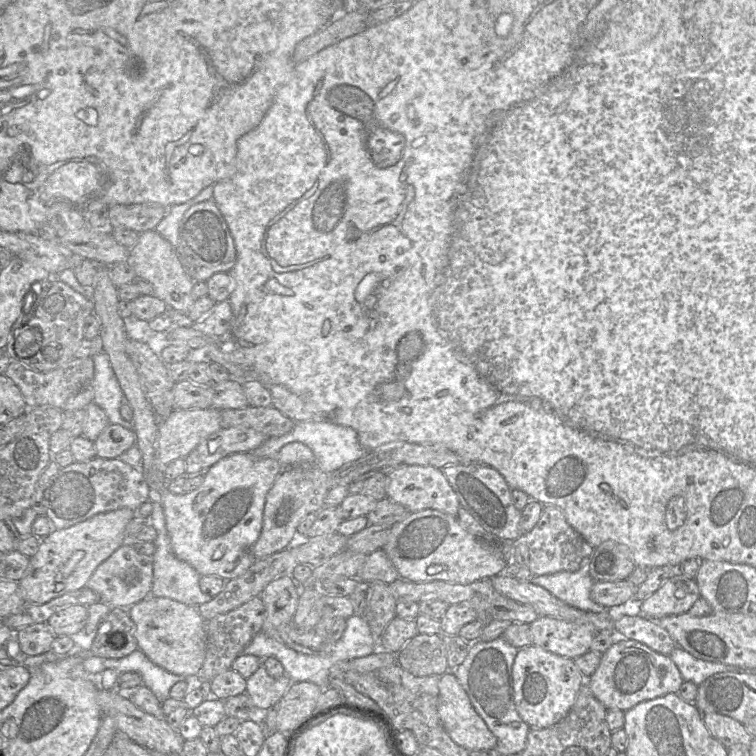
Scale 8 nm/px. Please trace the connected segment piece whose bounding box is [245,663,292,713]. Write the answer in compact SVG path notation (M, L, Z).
M263 664L246 679L246 694L251 698L256 713L272 708L289 689L292 681L284 673L280 678L271 677Z

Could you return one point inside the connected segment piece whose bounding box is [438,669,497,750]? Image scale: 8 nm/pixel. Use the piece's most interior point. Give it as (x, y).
(465, 727)

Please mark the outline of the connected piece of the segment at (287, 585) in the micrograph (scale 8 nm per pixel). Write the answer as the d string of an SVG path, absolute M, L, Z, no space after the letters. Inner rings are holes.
M291 575L271 581L261 592L265 606L265 620L261 631L278 640L278 628L293 621L297 609L301 586Z

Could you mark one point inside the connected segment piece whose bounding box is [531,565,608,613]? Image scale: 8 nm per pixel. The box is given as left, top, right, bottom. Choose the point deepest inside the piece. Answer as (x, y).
(573, 588)

